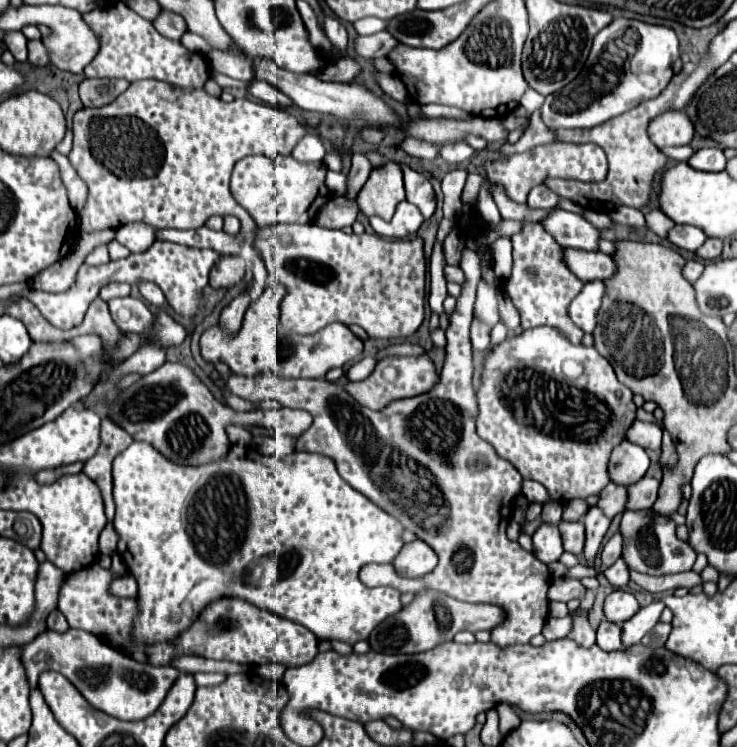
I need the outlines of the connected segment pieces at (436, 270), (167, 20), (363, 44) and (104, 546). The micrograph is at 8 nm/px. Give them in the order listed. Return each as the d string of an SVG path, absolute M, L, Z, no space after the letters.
M435 243L433 255L431 255L431 291L429 291L429 305L431 311L435 311L437 315L443 313L443 299L447 297L447 287L445 287L445 275L443 275L443 265L445 265L445 257L443 257L443 245Z
M161 9L159 19L153 21L153 27L155 27L161 35L165 35L165 37L169 37L169 39L175 39L175 41L179 41L181 35L187 31L185 19L183 19L181 15L173 13L173 11L167 11L167 9Z
M379 31L367 37L357 37L355 53L363 59L375 59L375 57L385 57L395 45L397 45L397 39L393 39L387 31Z
M109 521L109 523L105 525L105 529L101 531L101 537L99 537L99 551L105 553L105 555L113 555L113 553L117 551L117 539L119 539L119 535L117 535L113 523Z

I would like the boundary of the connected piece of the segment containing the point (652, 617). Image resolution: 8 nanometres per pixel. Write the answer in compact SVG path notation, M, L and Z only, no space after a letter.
M653 601L647 607L641 607L631 619L627 619L621 627L621 639L623 639L623 649L635 645L641 641L643 635L647 635L655 623L659 621L661 611L665 609L663 601Z

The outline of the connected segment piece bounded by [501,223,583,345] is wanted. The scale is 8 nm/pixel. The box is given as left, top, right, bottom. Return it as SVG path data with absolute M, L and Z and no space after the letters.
M525 223L523 231L511 237L513 243L513 269L511 275L503 281L503 293L511 299L521 317L523 329L533 329L539 325L549 325L561 331L571 343L581 343L583 331L573 325L567 315L571 299L581 291L583 283L571 275L563 263L563 247L543 229L539 223Z

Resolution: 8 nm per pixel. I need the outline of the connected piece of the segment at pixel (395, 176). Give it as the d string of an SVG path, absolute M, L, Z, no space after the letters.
M387 163L371 171L367 183L357 195L361 213L367 217L379 215L381 219L391 219L397 203L405 201L403 173L397 163Z

